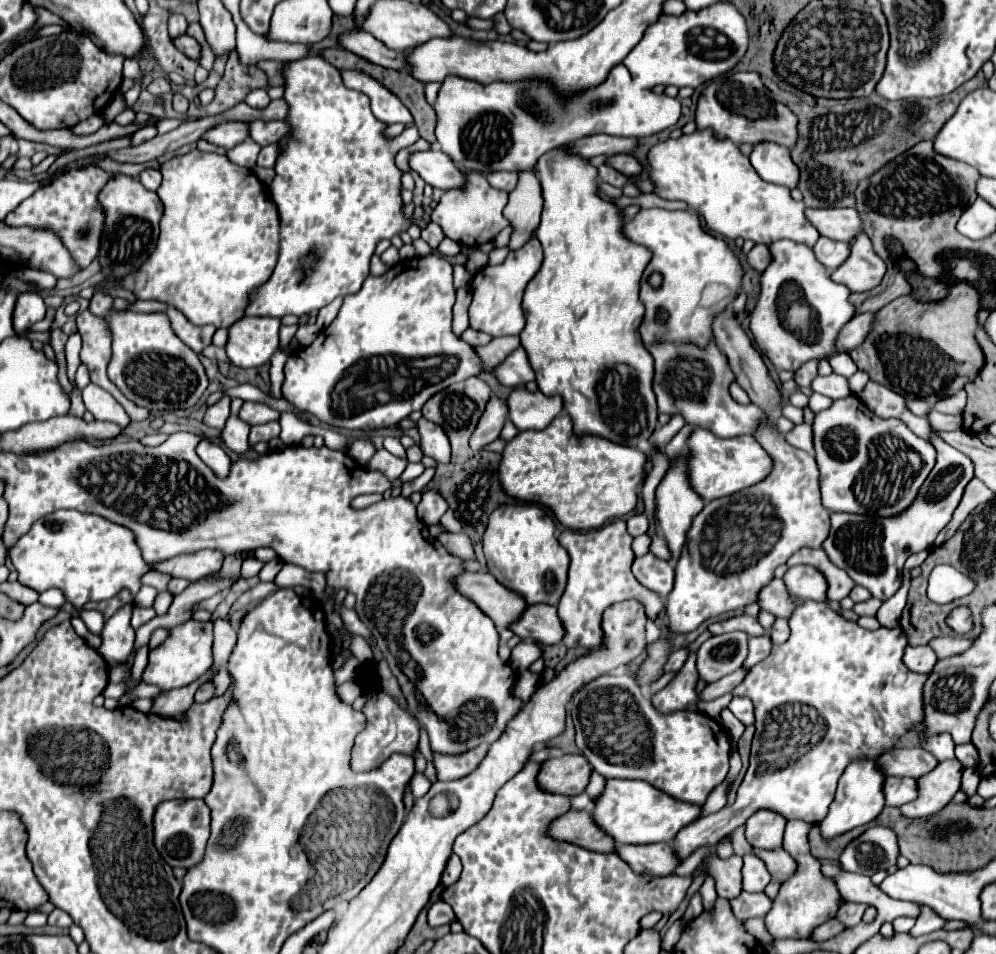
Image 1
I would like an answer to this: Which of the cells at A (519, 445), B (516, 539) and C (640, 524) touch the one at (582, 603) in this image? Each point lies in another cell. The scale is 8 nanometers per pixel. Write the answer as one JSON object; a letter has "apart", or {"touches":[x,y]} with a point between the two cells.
{"A":{"touches":[594,528]},"B":{"touches":[567,569]},"C":{"touches":[628,530]}}

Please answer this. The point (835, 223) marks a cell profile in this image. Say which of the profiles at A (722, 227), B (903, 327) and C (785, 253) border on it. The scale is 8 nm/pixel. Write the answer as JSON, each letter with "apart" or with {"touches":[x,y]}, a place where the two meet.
{"A":{"touches":[811,223]},"B":"apart","C":"apart"}

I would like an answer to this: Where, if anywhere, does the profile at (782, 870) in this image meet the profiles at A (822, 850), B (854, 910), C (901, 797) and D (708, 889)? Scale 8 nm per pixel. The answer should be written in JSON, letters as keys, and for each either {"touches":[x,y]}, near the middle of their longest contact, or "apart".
{"A":"apart","B":"apart","C":"apart","D":"apart"}

